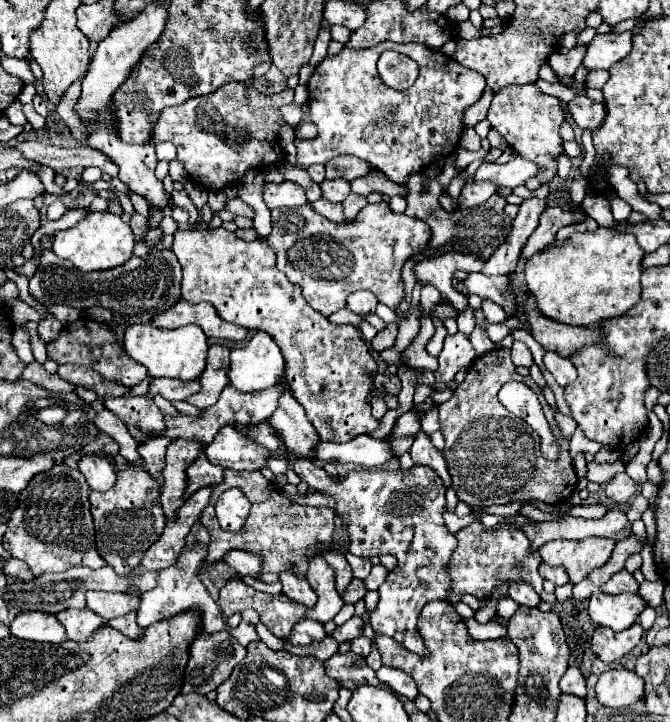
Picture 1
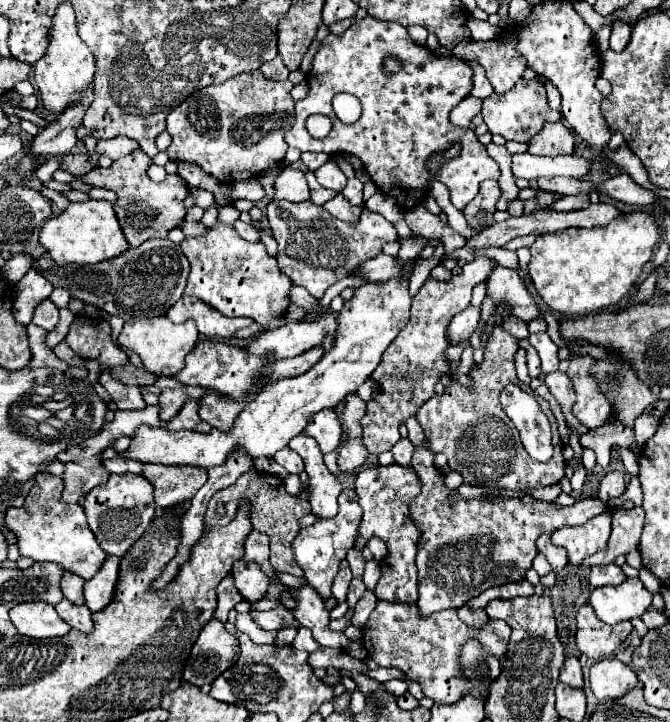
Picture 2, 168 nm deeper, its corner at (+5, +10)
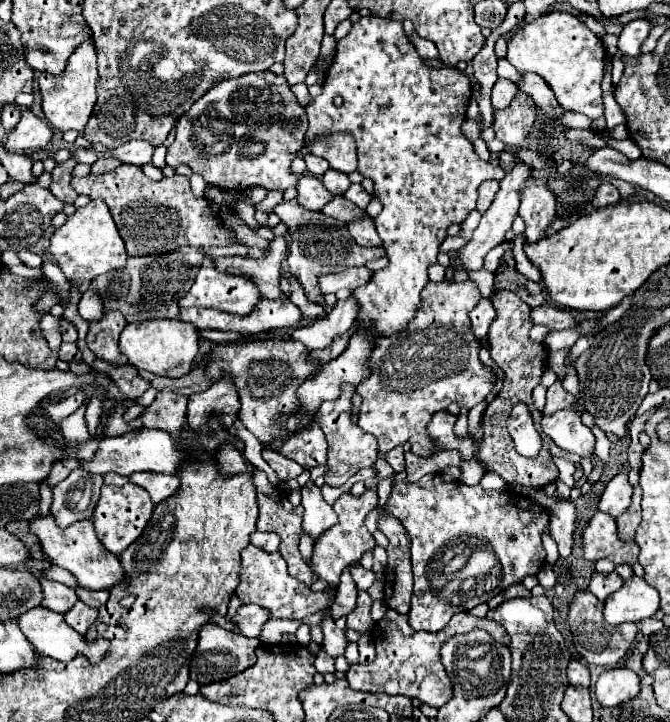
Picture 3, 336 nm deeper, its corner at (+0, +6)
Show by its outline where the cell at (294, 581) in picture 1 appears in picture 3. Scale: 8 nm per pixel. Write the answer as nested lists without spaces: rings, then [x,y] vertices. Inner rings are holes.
[[[326,614],[326,620],[322,622],[322,632],[324,632],[324,644],[322,648],[330,654],[330,656],[342,656],[346,646],[348,646],[348,640],[346,640],[346,634],[344,630],[336,628],[334,620],[330,618],[330,614]]]

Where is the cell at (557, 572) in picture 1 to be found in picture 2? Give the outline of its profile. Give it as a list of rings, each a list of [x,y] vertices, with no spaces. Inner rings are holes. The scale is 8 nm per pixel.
[[[543,534],[543,536],[537,540],[537,550],[539,550],[539,554],[543,554],[543,556],[547,558],[547,562],[551,564],[551,568],[553,568],[555,574],[565,568],[565,564],[567,564],[567,554],[565,554],[565,550],[553,546],[553,544],[549,542],[549,536],[547,536],[547,534]]]

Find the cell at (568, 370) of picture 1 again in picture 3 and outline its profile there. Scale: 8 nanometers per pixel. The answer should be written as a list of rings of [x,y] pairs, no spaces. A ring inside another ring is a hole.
[[[560,410],[552,416],[542,416],[542,432],[556,444],[562,446],[562,450],[574,452],[580,458],[592,460],[592,472],[586,476],[590,484],[598,482],[602,476],[602,462],[594,456],[594,434],[590,428],[586,428],[572,410]]]

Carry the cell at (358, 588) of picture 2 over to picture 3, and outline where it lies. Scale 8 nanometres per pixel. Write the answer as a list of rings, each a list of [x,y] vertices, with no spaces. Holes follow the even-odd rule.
[[[360,592],[358,594],[358,604],[356,610],[348,616],[346,620],[346,628],[352,628],[356,632],[368,632],[372,628],[372,618],[370,618],[370,606],[372,606],[372,598],[368,596],[368,592]]]

